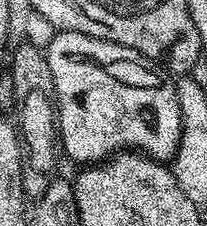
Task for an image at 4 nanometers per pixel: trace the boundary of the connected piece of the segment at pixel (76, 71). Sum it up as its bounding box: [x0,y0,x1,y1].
[45,31,182,166]

